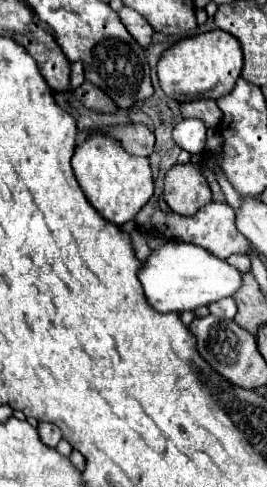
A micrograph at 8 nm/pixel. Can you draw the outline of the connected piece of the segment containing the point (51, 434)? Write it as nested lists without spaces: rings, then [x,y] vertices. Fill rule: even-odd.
[[[42,422],[42,424],[38,426],[38,434],[40,434],[40,440],[42,440],[46,446],[50,446],[50,448],[56,448],[56,444],[58,444],[60,438],[62,438],[62,432],[58,430],[58,426],[48,424],[48,422]]]

